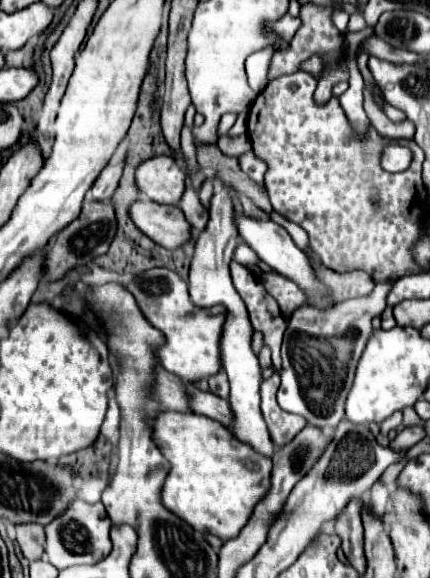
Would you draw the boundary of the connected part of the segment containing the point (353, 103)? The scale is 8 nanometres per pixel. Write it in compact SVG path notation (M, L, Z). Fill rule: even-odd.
M352 60L348 64L348 70L350 70L350 78L348 78L348 90L338 96L338 102L342 106L342 110L346 112L346 116L350 118L350 122L354 124L356 130L366 130L368 128L368 118L366 118L366 112L362 108L362 90L364 90L364 80L360 76L360 70L356 66L356 62Z

